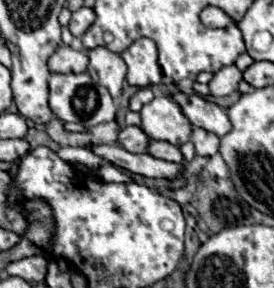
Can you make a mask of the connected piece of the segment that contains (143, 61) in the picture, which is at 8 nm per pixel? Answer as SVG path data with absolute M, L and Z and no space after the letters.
M150 38L136 40L128 50L122 52L122 58L128 66L126 80L130 86L150 86L162 82L162 70L158 64L158 50Z

